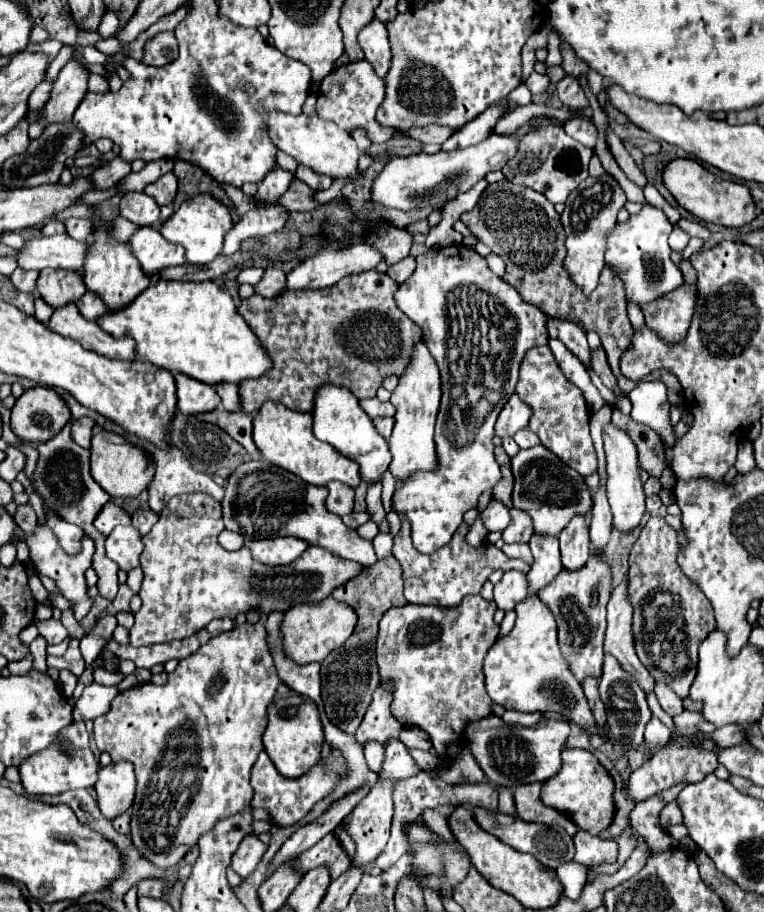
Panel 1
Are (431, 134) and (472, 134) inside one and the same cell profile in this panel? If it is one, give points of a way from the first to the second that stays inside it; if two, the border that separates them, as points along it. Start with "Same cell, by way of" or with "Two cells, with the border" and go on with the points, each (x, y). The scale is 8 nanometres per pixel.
Two cells, with the border (441, 145), (444, 144), (444, 142), (446, 142), (448, 138), (450, 138), (450, 136), (455, 132), (455, 129)

